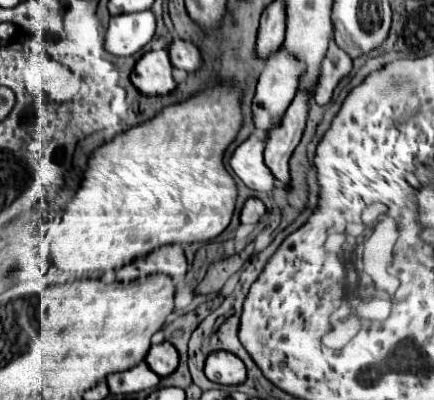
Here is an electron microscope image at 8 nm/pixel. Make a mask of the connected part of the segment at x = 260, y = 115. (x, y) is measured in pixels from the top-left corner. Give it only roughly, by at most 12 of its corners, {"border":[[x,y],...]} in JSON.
{"border":[[278,48],[258,80],[256,128],[268,132],[296,96],[302,64]]}

